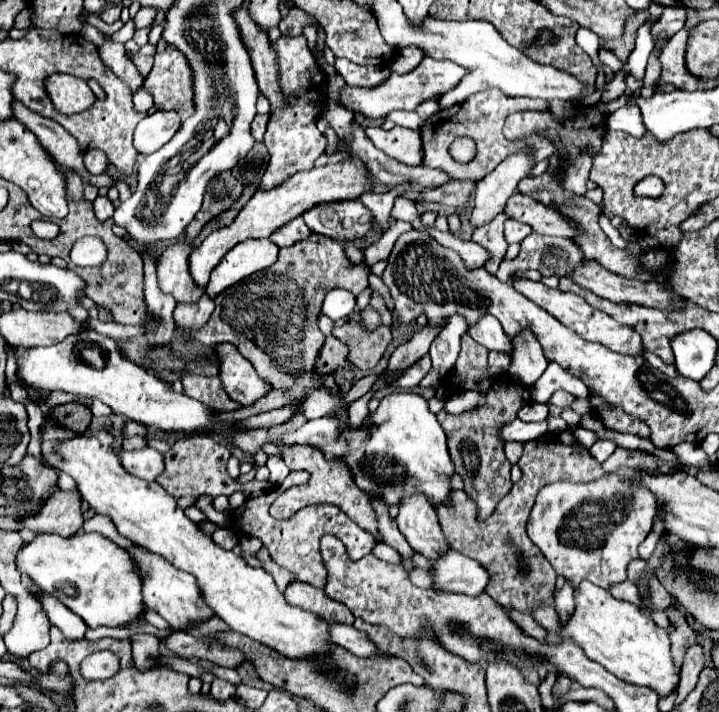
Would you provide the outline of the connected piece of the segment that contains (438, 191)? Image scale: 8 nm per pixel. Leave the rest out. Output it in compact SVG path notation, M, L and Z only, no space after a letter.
M452 180L446 186L424 190L420 194L420 198L428 200L428 202L440 202L440 204L452 206L456 210L462 210L462 208L468 206L470 192L476 188L476 184L478 184L476 180Z

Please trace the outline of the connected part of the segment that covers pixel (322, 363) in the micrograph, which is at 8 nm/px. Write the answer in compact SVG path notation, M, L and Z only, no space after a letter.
M328 336L320 348L320 354L316 358L316 374L326 374L334 370L348 370L348 348L344 342L340 342L334 336Z

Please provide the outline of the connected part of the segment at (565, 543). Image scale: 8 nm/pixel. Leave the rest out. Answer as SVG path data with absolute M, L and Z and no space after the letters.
M680 458L676 462L658 460L658 464L660 466L656 466L654 472L648 468L636 468L636 474L630 478L620 478L616 474L604 474L602 478L586 482L586 484L552 482L538 492L536 504L534 504L534 508L530 512L530 520L528 520L528 536L542 550L546 560L554 566L556 574L564 576L572 584L574 592L582 580L590 580L592 584L596 584L604 590L610 590L612 584L626 580L628 564L632 560L640 558L638 546L652 528L654 516L656 516L656 502L658 502L656 496L640 484L640 476L642 474L660 476L660 474L668 474L668 472L690 472L690 468L692 468L690 464L686 464Z

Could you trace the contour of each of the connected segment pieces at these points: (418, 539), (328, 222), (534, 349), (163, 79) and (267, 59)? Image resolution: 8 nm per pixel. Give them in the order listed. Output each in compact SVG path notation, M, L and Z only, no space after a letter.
M410 496L408 500L402 500L396 522L408 544L430 560L436 560L450 548L442 534L436 510L428 504L428 500L424 500L424 496Z
M358 200L324 202L308 210L312 218L324 218L324 236L334 240L356 240L372 228L372 212Z
M522 328L522 332L512 336L512 364L508 374L514 380L524 386L532 386L542 376L546 366L548 360L530 328Z
M166 46L164 52L156 52L154 56L154 68L146 76L144 86L148 92L154 96L154 104L160 106L160 110L174 110L180 114L182 120L186 120L194 110L192 110L192 74L188 72L188 64L176 48Z
M246 8L236 10L234 14L236 22L240 24L242 38L246 42L246 48L252 56L254 72L258 78L258 86L262 94L270 100L272 110L284 106L284 96L278 88L278 72L276 72L276 52L270 48L270 40L262 28L250 18L250 12Z

